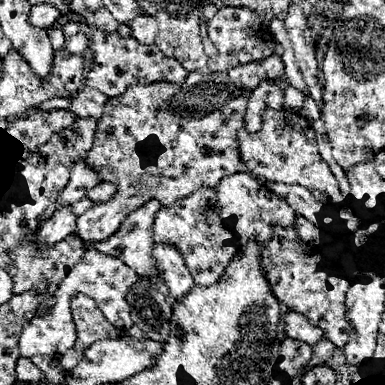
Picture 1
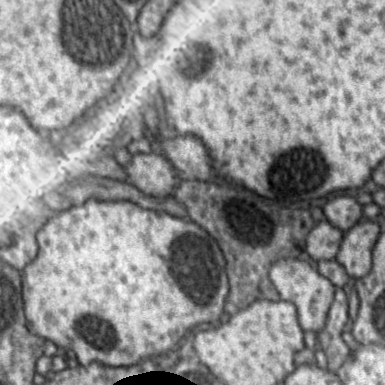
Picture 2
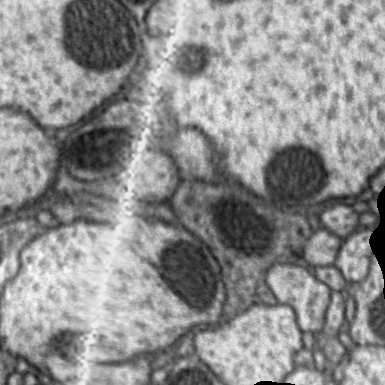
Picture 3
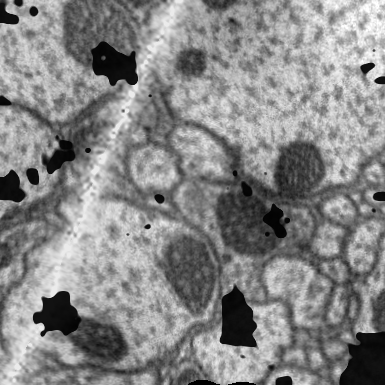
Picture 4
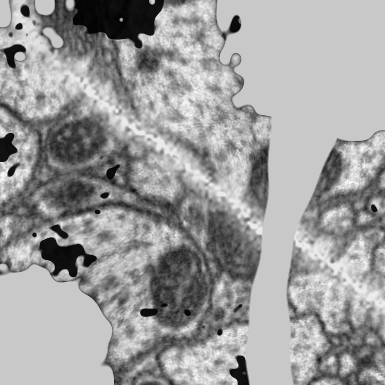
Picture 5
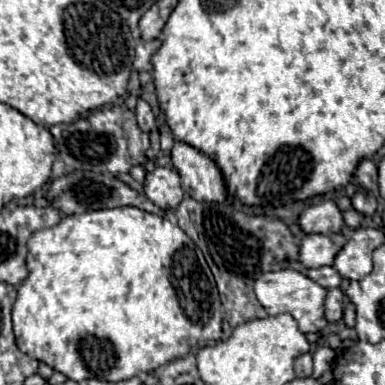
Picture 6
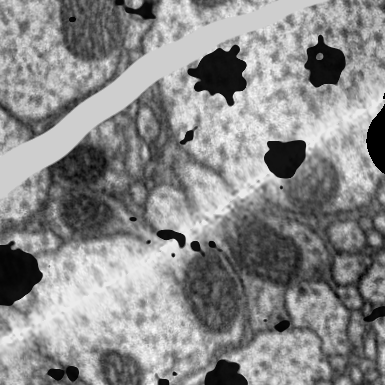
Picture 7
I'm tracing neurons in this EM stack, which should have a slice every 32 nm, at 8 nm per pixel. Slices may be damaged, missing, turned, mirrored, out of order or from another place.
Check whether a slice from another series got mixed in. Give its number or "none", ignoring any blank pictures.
1

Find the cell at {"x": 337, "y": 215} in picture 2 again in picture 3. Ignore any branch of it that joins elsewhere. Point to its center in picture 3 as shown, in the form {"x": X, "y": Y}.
{"x": 342, "y": 220}

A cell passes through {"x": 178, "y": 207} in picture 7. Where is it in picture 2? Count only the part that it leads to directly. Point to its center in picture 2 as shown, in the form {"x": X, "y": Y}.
{"x": 151, "y": 173}

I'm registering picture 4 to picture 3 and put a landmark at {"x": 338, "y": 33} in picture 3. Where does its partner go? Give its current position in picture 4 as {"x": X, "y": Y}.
{"x": 327, "y": 41}

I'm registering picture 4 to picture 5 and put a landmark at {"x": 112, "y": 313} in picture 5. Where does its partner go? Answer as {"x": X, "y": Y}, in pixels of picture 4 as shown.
{"x": 150, "y": 303}

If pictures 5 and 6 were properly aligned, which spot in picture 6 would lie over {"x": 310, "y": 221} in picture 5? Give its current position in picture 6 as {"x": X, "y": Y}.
{"x": 291, "y": 220}

